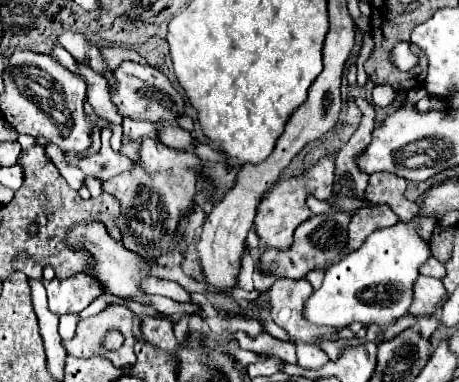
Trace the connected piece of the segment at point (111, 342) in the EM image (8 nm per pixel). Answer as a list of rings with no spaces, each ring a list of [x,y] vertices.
[[[114,328],[114,330],[108,330],[108,334],[106,334],[106,338],[104,338],[104,347],[107,349],[118,348],[123,341],[123,335]]]

